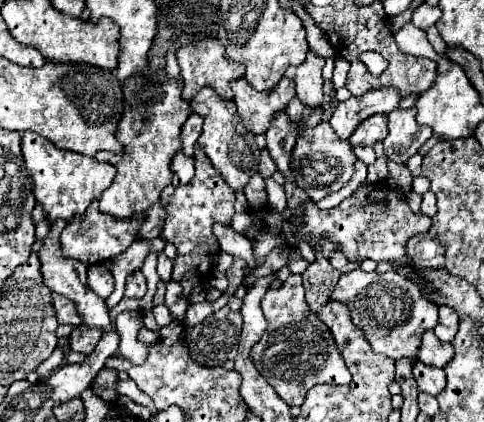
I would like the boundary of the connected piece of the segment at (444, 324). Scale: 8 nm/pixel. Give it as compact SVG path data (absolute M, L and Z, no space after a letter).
M440 306L440 316L434 332L442 342L452 342L454 334L458 332L458 324L458 314L450 306Z

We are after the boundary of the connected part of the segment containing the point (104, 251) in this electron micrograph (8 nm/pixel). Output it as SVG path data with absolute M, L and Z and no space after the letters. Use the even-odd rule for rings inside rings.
M94 200L84 214L76 214L66 228L60 234L60 246L62 246L62 256L64 258L74 258L84 262L86 266L106 262L118 254L122 254L134 240L138 240L138 230L142 222L146 220L144 214L134 214L132 218L116 218L110 214L104 214L98 210L98 200Z

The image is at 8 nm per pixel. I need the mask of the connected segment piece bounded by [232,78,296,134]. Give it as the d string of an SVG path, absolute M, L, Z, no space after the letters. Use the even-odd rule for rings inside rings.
M240 78L232 82L232 90L240 120L252 134L264 134L274 114L278 110L284 110L292 100L292 96L296 94L294 82L290 78L282 78L268 92L258 92L244 78Z

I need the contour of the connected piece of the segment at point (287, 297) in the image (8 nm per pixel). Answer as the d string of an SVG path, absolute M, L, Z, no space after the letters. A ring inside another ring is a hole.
M292 274L282 288L268 290L264 294L262 312L268 326L260 342L250 350L250 356L264 380L288 406L302 406L306 392L316 384L344 386L352 380L328 326L318 318L316 312L308 308L302 278L298 274Z

